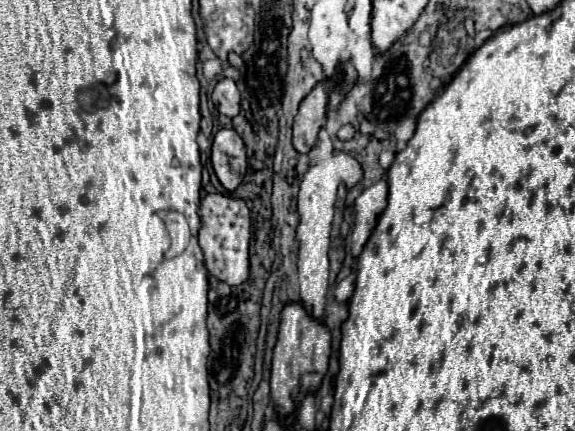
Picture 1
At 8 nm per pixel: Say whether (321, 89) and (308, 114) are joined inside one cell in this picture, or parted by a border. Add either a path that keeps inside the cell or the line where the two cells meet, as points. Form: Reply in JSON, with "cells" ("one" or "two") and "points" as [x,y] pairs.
{"cells":"one","points":[[316,103]]}

